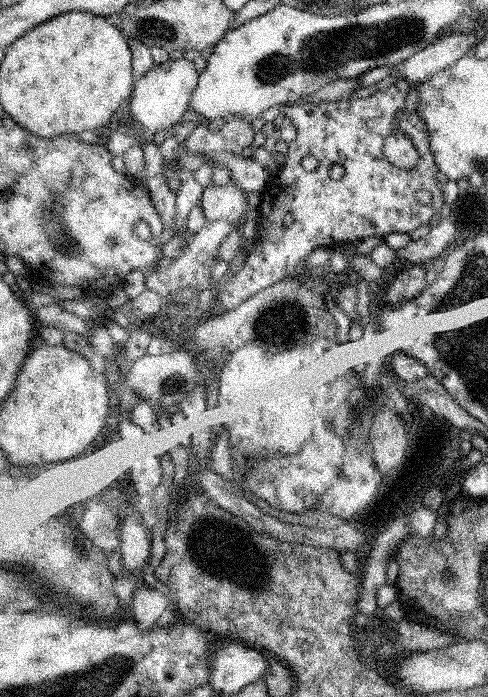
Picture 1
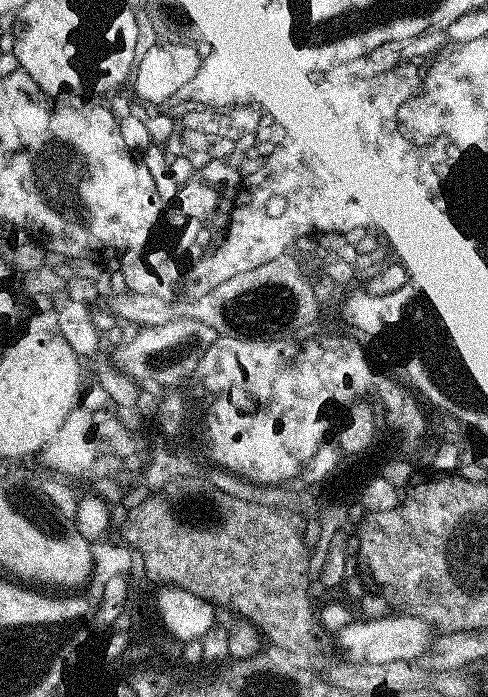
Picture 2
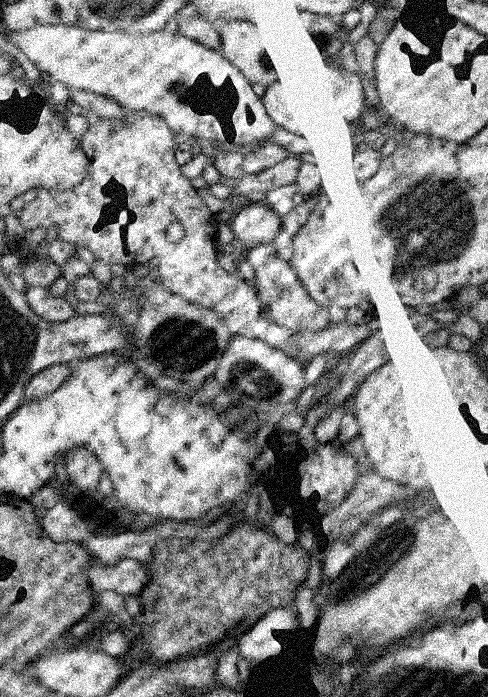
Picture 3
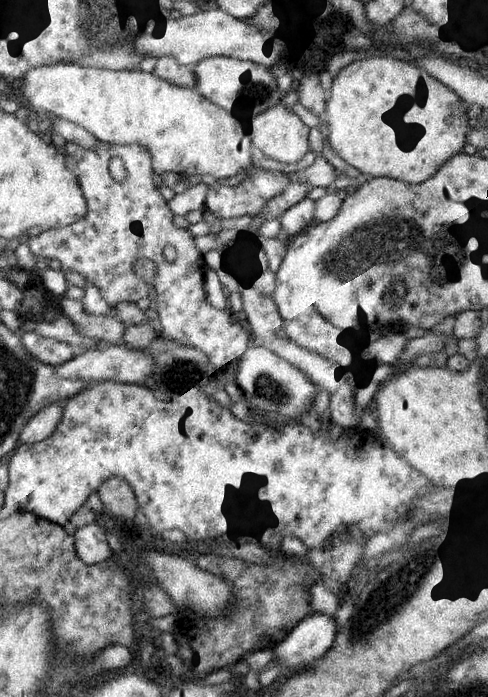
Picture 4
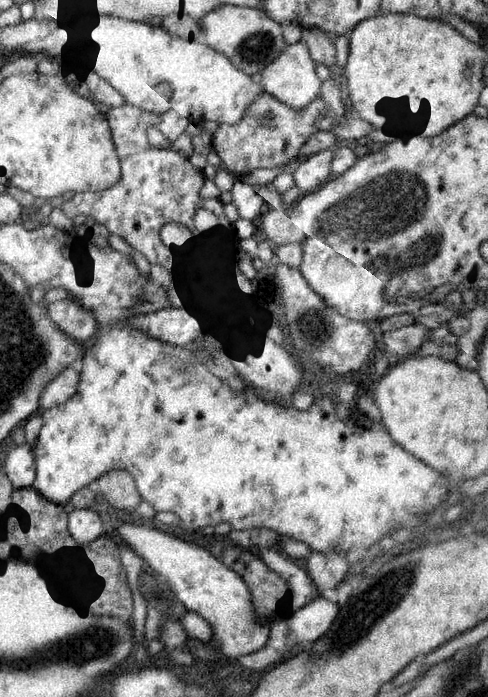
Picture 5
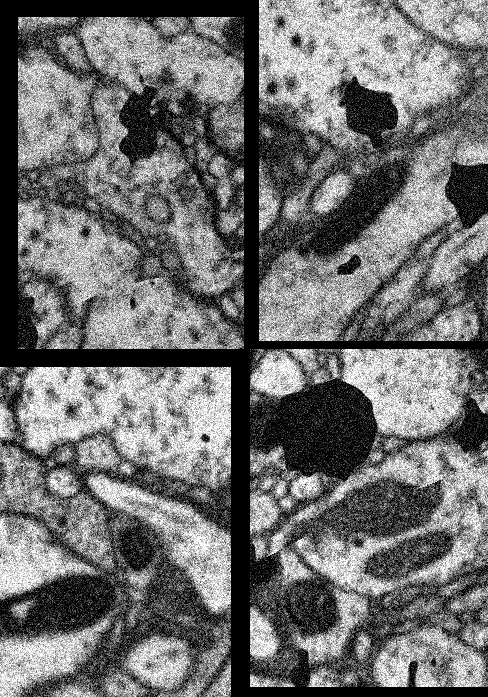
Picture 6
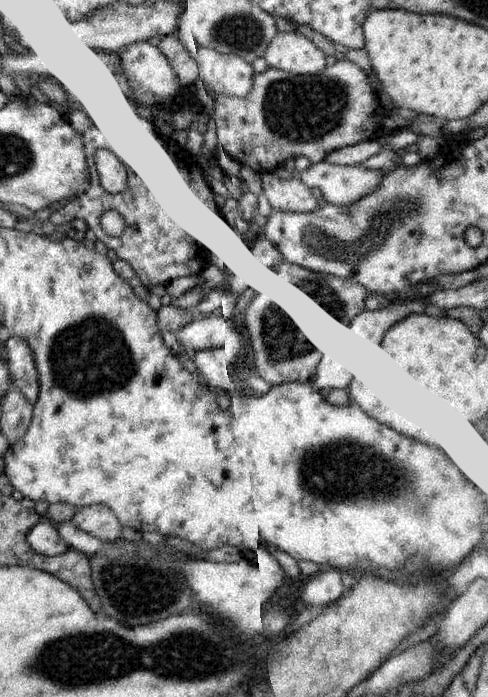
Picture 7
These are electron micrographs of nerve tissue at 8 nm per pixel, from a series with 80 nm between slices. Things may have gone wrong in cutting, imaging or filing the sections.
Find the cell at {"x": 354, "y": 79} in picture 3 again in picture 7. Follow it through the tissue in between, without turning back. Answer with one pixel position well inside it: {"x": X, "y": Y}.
{"x": 291, "y": 52}

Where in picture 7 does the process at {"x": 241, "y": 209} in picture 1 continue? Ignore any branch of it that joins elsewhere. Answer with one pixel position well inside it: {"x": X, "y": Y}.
{"x": 285, "y": 193}

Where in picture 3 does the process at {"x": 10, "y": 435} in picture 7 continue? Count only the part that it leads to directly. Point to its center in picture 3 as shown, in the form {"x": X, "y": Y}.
{"x": 46, "y": 383}

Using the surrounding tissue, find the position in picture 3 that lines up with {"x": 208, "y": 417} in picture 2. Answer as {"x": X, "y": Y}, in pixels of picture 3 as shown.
{"x": 232, "y": 453}

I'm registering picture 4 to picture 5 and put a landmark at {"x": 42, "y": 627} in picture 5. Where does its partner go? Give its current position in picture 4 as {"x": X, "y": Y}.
{"x": 48, "y": 647}

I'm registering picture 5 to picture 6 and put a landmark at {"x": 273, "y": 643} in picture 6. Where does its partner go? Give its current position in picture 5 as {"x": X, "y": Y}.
{"x": 276, "y": 368}

